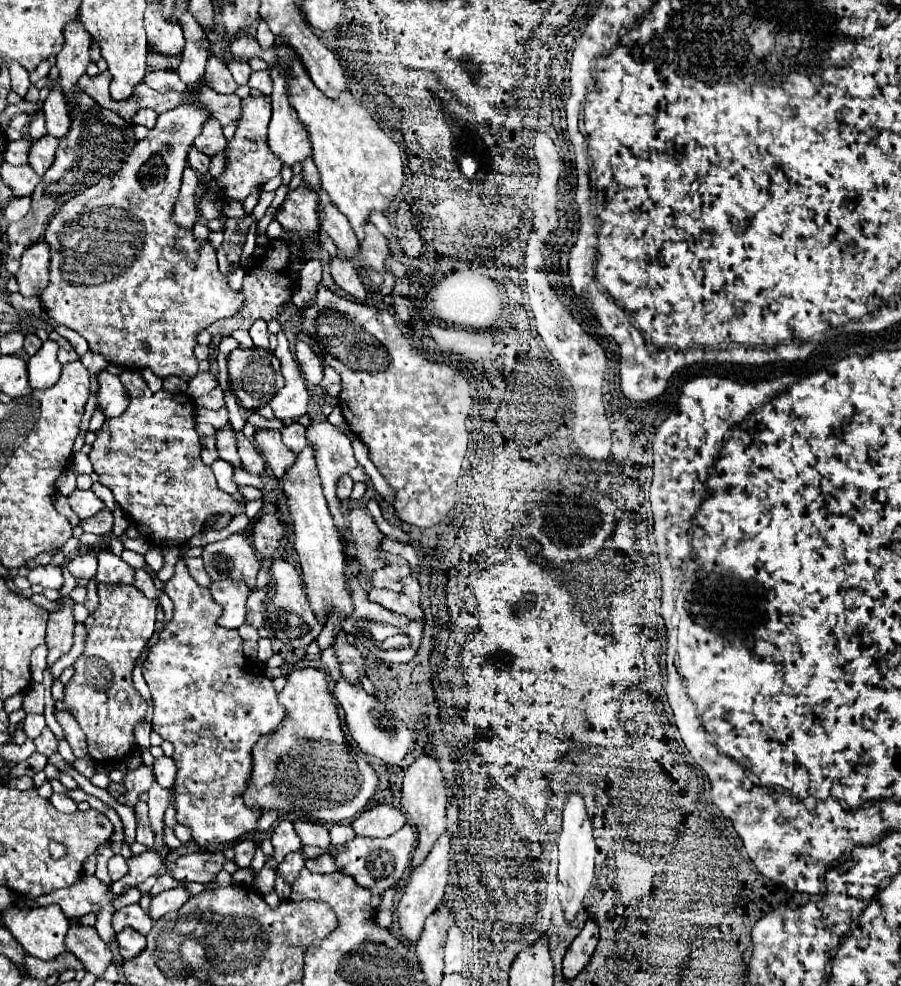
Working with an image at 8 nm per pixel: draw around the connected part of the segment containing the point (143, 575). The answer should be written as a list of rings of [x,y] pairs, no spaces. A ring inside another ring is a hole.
[[[136,570],[136,582],[134,582],[134,586],[136,586],[138,590],[142,590],[146,598],[156,600],[156,588],[154,588],[154,582],[152,582],[152,578],[150,578],[148,572]]]

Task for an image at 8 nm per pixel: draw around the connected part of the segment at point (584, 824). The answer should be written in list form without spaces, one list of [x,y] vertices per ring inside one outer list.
[[[570,794],[564,806],[564,822],[562,822],[562,834],[558,840],[560,846],[560,866],[558,866],[558,898],[564,910],[566,922],[572,922],[578,914],[578,910],[584,904],[584,898],[592,886],[594,880],[594,856],[596,856],[596,844],[592,838],[592,822],[586,814],[584,800],[580,794]]]

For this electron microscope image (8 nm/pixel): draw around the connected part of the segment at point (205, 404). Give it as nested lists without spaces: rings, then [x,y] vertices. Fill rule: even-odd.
[[[214,388],[212,392],[200,396],[200,398],[196,400],[196,404],[198,404],[200,408],[210,408],[210,410],[222,408],[222,406],[224,406],[224,392],[222,392],[222,388]]]

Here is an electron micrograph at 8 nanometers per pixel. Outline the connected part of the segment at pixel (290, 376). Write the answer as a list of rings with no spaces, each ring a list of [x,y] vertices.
[[[284,332],[278,334],[278,348],[276,348],[276,358],[280,360],[280,372],[286,380],[284,388],[276,392],[276,396],[270,400],[270,408],[274,410],[278,420],[284,418],[300,418],[306,414],[308,408],[308,388],[302,378],[302,372],[298,370],[296,360],[290,354],[288,340]]]

